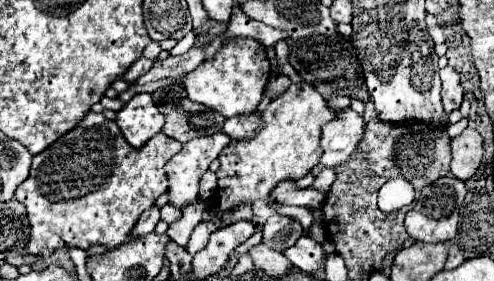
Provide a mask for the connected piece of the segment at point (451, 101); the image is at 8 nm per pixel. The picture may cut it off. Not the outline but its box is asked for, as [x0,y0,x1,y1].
[441,67,463,111]

